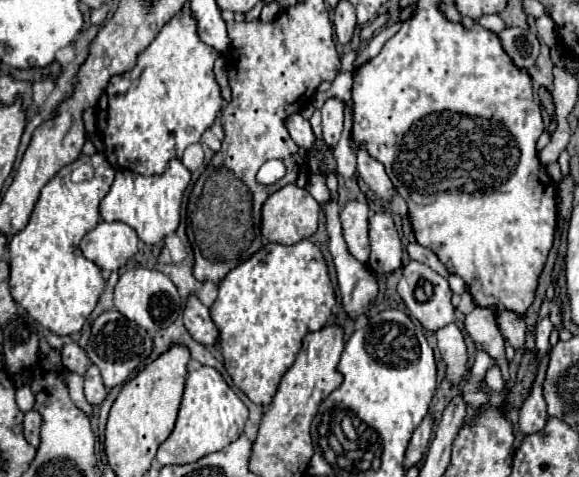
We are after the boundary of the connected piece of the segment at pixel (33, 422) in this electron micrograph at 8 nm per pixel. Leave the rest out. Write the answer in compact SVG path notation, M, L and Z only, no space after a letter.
M27 411L25 413L25 439L33 445L33 447L39 447L41 439L39 439L39 433L41 433L41 415L37 411Z

